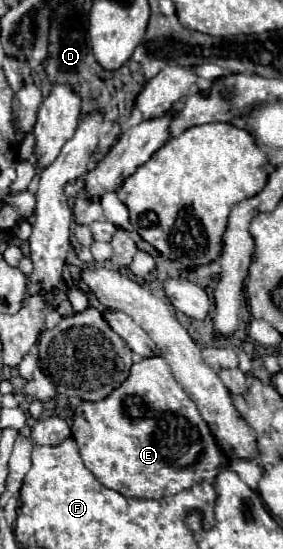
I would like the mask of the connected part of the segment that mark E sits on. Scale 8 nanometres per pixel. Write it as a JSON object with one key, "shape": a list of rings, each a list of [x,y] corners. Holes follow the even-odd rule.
{"shape":[[[161,355],[143,357],[139,363],[133,363],[127,381],[109,397],[95,403],[83,401],[73,415],[71,437],[79,443],[83,461],[89,465],[89,471],[101,485],[135,499],[161,499],[165,495],[175,495],[183,489],[189,489],[201,481],[215,481],[215,475],[221,465],[221,449],[217,447],[215,435],[201,419],[197,405],[173,379],[169,365]],[[127,395],[141,395],[143,413],[141,417],[137,417],[137,421],[125,413],[123,397]]]}

